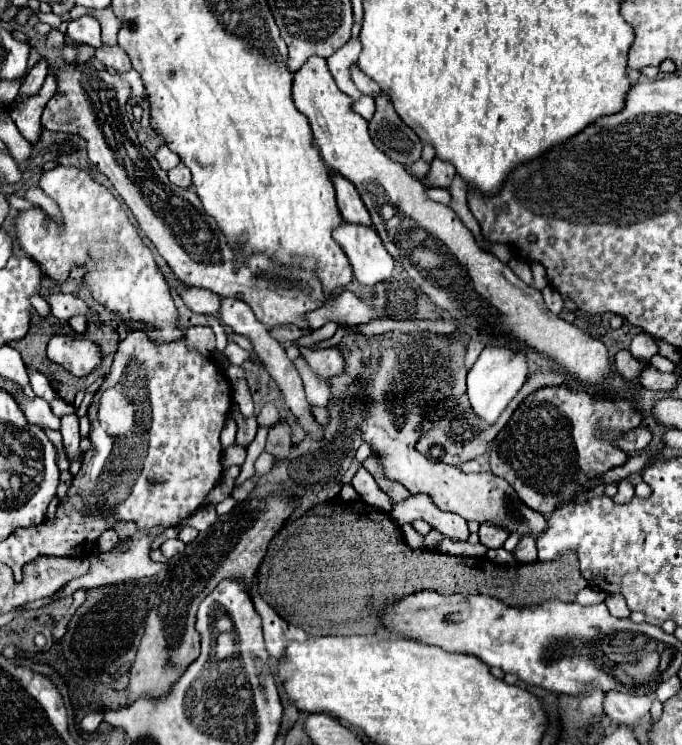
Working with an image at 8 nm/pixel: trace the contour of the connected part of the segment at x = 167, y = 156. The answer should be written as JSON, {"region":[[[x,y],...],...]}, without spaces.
{"region":[[[161,146],[161,148],[155,152],[155,160],[159,162],[161,170],[165,170],[165,172],[173,170],[173,168],[181,162],[181,160],[177,158],[177,154],[175,154],[175,152],[171,152],[167,146]]]}

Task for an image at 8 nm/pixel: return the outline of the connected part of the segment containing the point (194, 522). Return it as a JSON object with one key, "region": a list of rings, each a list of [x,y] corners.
{"region":[[[207,506],[207,508],[199,508],[195,514],[191,514],[191,516],[185,518],[185,520],[181,520],[179,526],[193,526],[193,528],[197,528],[197,530],[205,530],[207,526],[211,526],[211,522],[213,522],[215,518],[217,518],[215,508]]]}

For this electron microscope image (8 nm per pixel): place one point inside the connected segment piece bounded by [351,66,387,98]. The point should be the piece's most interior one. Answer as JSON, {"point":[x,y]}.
{"point":[364,83]}

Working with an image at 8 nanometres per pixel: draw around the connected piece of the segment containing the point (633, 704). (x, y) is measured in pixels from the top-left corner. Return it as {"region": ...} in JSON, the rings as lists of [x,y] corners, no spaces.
{"region":[[[609,690],[605,694],[603,710],[611,718],[611,722],[625,724],[625,726],[637,726],[641,716],[645,716],[651,708],[651,698],[649,696],[635,696],[635,694],[625,694],[617,690]]]}

